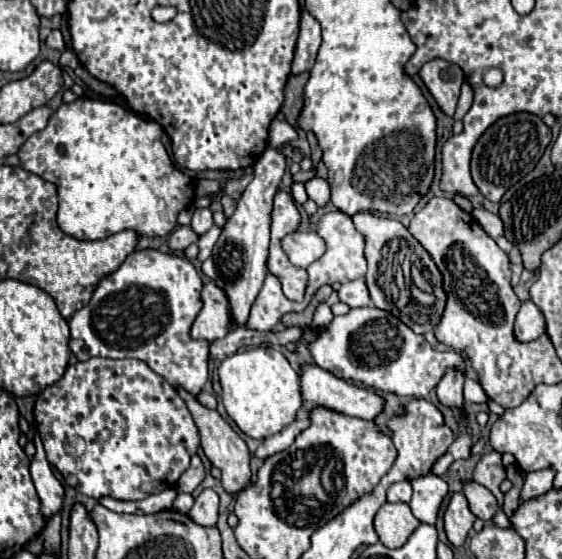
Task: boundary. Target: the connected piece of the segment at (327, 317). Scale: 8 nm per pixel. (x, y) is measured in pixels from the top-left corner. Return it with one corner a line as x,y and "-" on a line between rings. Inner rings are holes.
322,303
322,305
316,309
316,313
314,313
312,329
314,329
314,331
322,331
322,329
326,329
326,327
332,323
332,319
334,319
334,313
330,311
330,307
328,307
326,303

